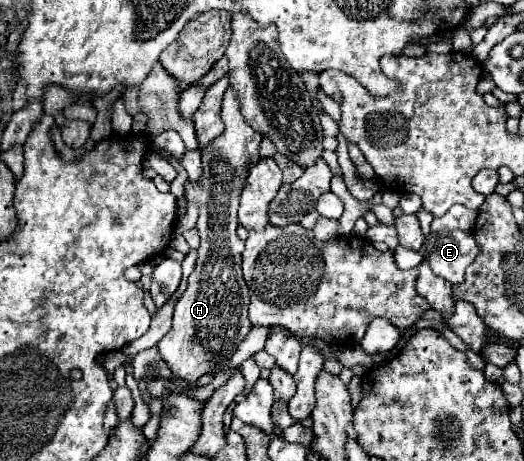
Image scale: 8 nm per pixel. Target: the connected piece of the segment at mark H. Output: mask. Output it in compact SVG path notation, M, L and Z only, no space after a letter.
M228 76L220 78L214 86L210 86L206 90L204 100L202 100L198 112L194 114L194 130L198 134L198 144L200 144L200 148L206 148L206 150L202 150L204 172L202 172L202 178L198 182L188 180L184 184L184 198L194 202L198 206L198 210L200 210L200 218L198 218L196 228L200 232L202 242L200 242L200 248L198 248L196 268L188 278L188 288L176 302L172 330L158 342L158 354L162 356L162 360L168 364L168 368L174 374L178 374L180 378L186 378L186 380L198 380L200 376L212 372L216 368L218 360L222 360L226 356L232 356L236 352L238 344L244 340L244 334L250 330L250 320L248 320L248 302L250 302L250 298L248 298L248 286L246 286L246 282L242 278L242 266L240 266L242 264L244 242L236 236L236 226L238 226L236 212L238 212L240 192L242 192L242 186L246 182L246 174L250 172L250 166L254 166L254 162L258 160L258 148L260 148L262 136L258 132L254 132L244 122L244 118L240 114L240 108L238 108L238 98L234 96L234 92L230 88L228 90L226 88L228 88Z

